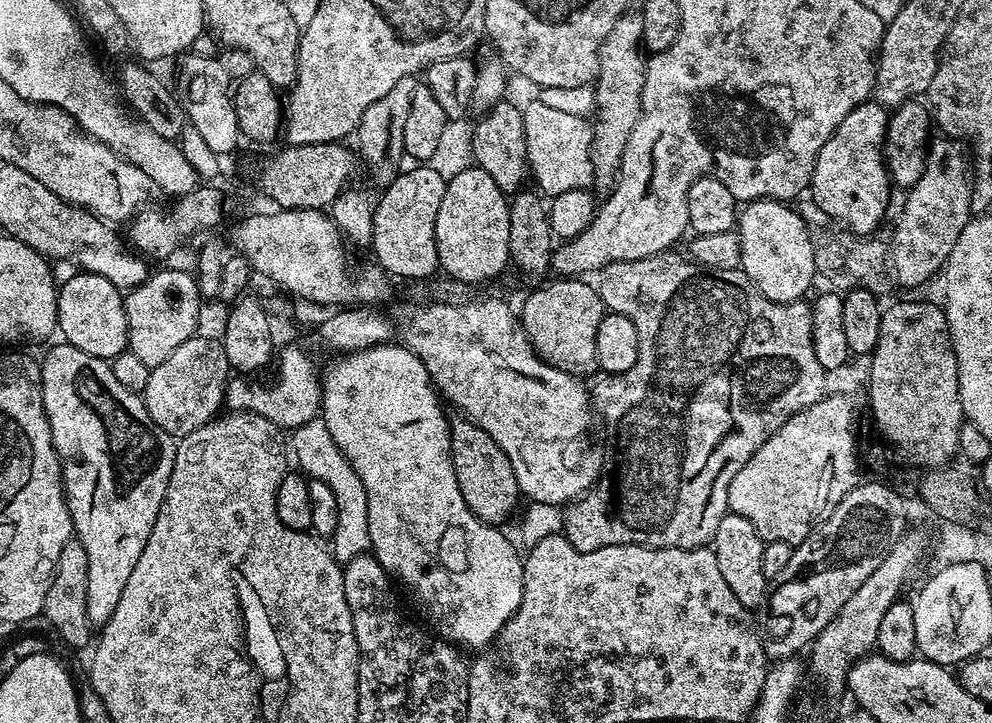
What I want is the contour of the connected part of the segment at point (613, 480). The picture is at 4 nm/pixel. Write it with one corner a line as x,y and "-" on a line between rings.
669,250
641,260
614,260
600,269
600,281
595,281
594,287
602,298
605,309
628,316
630,322
634,322
634,330
638,330
640,335
640,345
638,362
634,362
630,370
601,375
601,380
590,388
591,407
599,419
600,416
604,419
608,449
603,449
604,466
595,484
577,500
571,501
562,512
562,534
568,539
570,546
574,546
574,550
579,552
593,552
619,544
644,544
647,548
705,547
714,538
718,522
722,522
724,515
730,511
728,491
738,470
742,470
742,466
750,462
758,446
762,446
762,442
775,434
791,416
817,404
826,394
826,373
822,362
818,362
818,357
814,354
811,303
795,300
779,304
757,290
754,282
750,282
750,278
740,268
712,270
703,268
695,260
684,256
679,256
676,250

